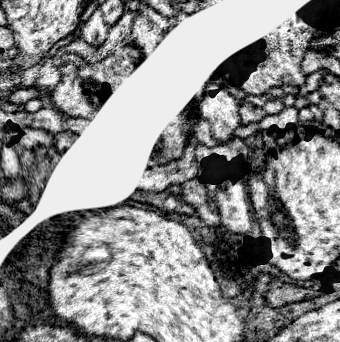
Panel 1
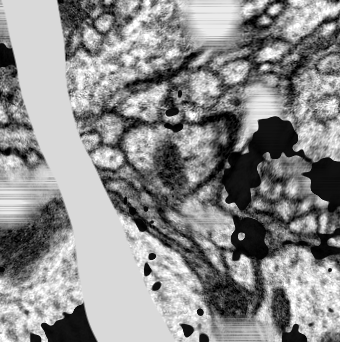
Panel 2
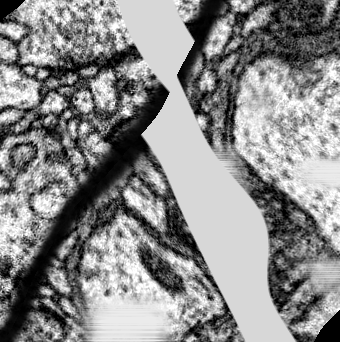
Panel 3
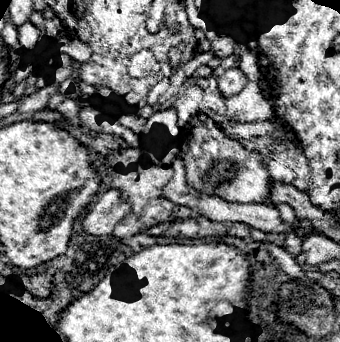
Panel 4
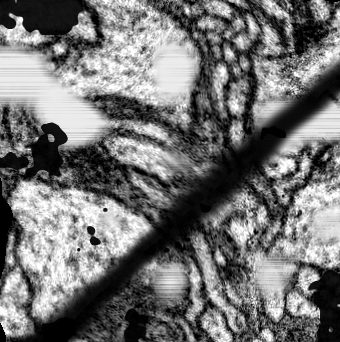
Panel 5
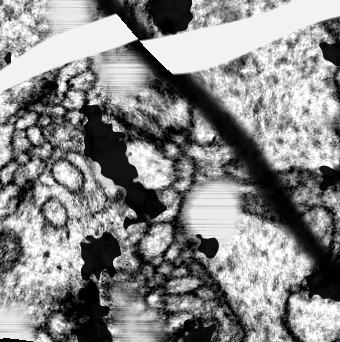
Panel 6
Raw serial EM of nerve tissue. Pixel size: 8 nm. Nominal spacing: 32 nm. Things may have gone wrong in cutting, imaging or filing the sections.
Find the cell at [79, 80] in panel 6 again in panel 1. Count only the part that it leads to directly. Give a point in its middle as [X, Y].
[94, 30]

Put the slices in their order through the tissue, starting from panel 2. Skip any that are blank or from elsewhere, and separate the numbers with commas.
2, 3, 4, 1, 5, 6

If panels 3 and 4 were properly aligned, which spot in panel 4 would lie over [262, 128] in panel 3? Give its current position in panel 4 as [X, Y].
[168, 277]

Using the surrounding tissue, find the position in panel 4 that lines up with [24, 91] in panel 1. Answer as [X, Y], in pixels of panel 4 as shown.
[302, 198]

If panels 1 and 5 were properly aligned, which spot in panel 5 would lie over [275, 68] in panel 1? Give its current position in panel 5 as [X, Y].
[273, 86]

